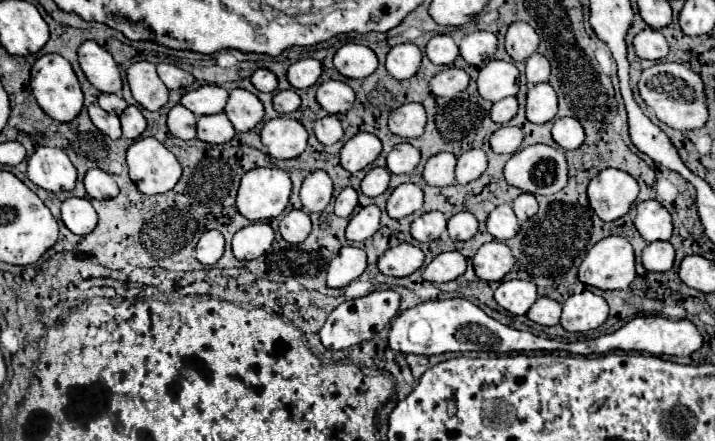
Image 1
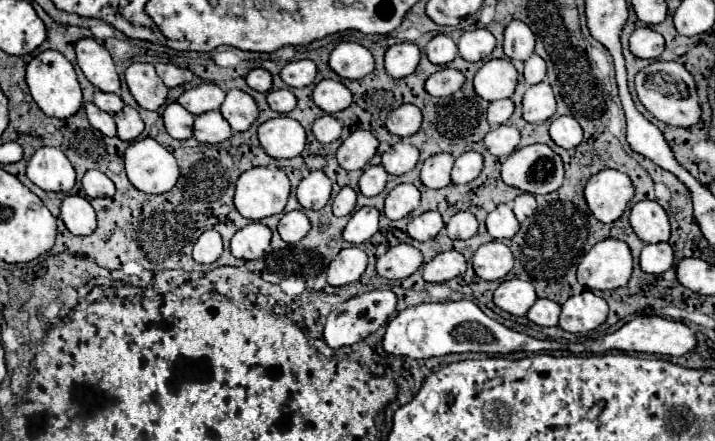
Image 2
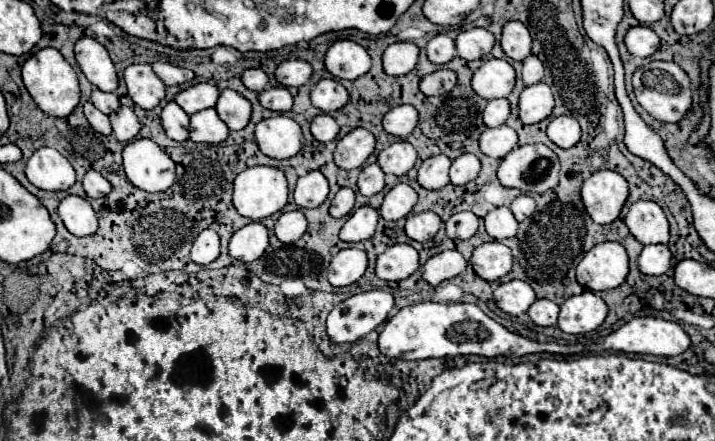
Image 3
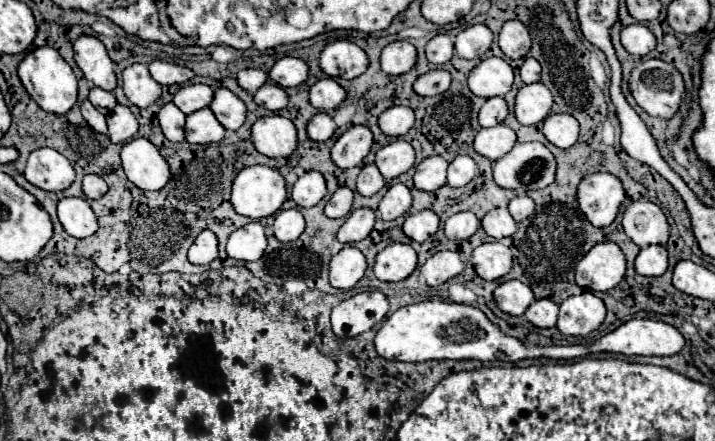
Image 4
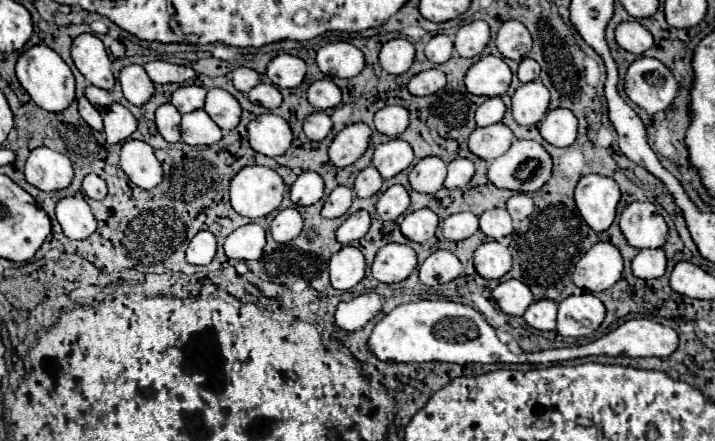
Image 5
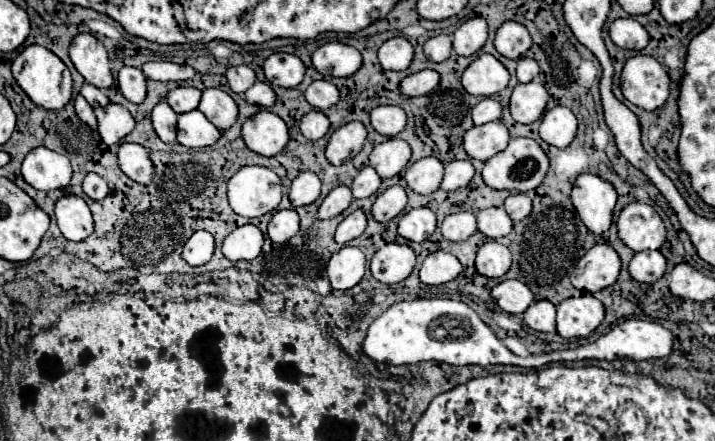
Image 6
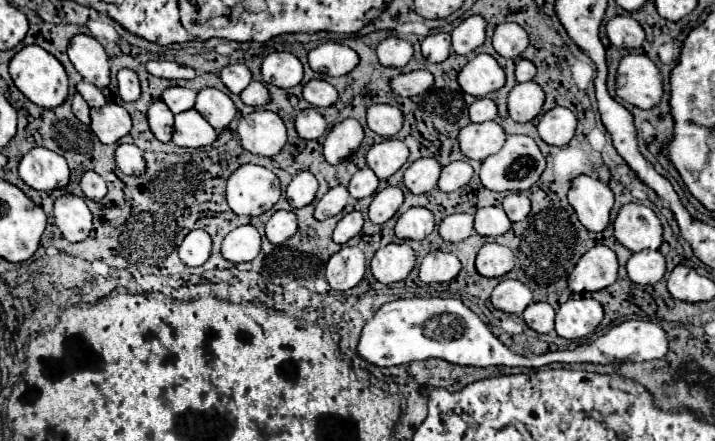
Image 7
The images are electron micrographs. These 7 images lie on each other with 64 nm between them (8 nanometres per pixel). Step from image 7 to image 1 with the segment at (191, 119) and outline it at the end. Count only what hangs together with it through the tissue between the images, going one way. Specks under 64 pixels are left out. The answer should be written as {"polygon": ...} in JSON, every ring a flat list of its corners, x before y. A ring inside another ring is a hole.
{"polygon":[[224,112,198,118,198,138,208,144,226,144,234,138,236,130]]}

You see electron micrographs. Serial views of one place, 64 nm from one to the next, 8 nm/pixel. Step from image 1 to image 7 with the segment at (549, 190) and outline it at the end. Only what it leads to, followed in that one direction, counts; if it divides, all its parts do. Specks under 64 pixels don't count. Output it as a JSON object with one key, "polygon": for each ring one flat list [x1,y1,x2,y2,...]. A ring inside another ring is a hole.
{"polygon":[[508,136,506,144,502,146,500,152,488,156,482,162,482,170,480,170,480,180,488,190,528,190,530,186,534,186,540,178,540,174,546,168,546,158,540,152,538,144,530,138,530,136]]}

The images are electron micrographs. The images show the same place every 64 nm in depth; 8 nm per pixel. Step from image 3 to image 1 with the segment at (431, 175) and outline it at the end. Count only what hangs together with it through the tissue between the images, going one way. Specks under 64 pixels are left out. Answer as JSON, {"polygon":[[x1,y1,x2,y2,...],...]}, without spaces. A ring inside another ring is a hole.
{"polygon":[[440,152,426,162,424,180,430,186,438,186,438,188,456,184,454,168,456,168,456,156,452,156,450,152]]}

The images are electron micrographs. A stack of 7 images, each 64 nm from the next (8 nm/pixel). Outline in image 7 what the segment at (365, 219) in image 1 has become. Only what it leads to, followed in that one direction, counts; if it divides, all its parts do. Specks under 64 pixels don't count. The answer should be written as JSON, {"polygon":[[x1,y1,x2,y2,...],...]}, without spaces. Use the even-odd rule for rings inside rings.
{"polygon":[[348,212,336,226,334,230,334,242,338,244,346,244,350,238,358,236,360,230,364,226,364,218,360,212]]}

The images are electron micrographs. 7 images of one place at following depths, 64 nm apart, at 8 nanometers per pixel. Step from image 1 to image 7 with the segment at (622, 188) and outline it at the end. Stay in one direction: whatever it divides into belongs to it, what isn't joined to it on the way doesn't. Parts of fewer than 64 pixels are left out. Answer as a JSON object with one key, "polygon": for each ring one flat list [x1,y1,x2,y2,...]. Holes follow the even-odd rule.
{"polygon":[[582,174,572,180,568,200,576,210,578,220,590,232,606,230,610,224,610,210,614,206,614,194,606,182]]}

